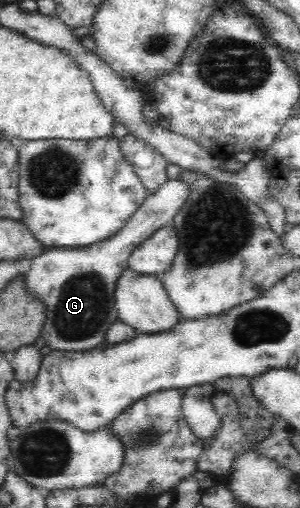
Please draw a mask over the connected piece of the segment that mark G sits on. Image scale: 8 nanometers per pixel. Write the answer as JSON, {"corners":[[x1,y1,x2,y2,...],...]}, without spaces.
{"corners":[[182,180,166,182,155,194,146,198,146,201,128,218,125,226,106,241,97,244,76,248,60,249,45,247,42,254,31,260,30,272,26,274,25,285,28,292,38,297,47,307,46,320,41,337,52,350,80,351,90,350,104,341,106,330,110,324,119,320,116,309,115,288,122,273,128,269,128,259,132,251,142,242,145,242,156,231,170,222,174,215,181,210,189,194,189,185]]}

